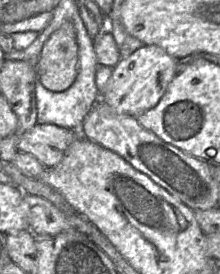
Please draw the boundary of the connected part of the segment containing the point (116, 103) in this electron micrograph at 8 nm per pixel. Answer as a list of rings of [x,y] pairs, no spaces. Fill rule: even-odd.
[[[143,45],[113,68],[105,90],[99,98],[119,114],[137,117],[153,108],[177,74],[177,59],[156,45]]]

